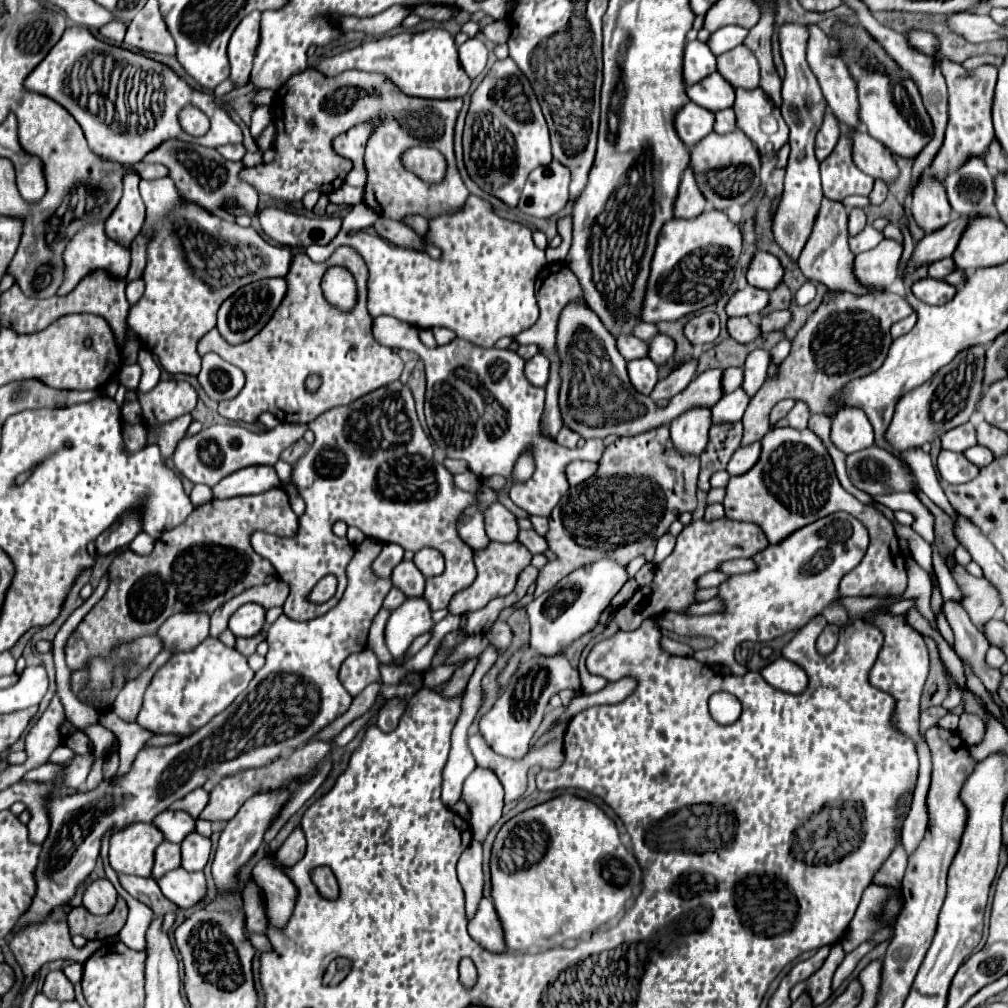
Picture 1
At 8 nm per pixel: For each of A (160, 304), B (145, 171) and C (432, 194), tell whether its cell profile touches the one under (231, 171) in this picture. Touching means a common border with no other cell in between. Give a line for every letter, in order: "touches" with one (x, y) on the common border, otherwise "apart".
A: touches (186, 197)
B: touches (159, 163)
C: touches (248, 183)

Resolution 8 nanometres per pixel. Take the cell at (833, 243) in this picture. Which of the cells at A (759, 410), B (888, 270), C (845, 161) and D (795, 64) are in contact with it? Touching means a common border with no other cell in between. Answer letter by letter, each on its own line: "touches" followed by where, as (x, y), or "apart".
A: touches (858, 294)
B: touches (856, 276)
C: touches (832, 199)
D: touches (812, 227)

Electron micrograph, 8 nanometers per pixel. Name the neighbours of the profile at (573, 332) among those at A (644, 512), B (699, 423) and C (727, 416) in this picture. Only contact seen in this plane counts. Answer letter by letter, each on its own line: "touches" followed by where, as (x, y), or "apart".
A: touches (642, 431)
B: touches (688, 411)
C: touches (717, 402)

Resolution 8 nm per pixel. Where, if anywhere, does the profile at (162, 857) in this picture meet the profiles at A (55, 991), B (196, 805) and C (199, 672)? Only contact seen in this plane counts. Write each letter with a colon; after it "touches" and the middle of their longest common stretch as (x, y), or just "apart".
A: apart
B: apart
C: apart

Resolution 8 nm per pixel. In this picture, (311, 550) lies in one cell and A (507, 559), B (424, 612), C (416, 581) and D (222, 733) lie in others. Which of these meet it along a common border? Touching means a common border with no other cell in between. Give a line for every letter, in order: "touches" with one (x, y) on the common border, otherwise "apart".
A: touches (470, 583)
B: touches (427, 603)
C: touches (424, 587)
D: touches (326, 611)

